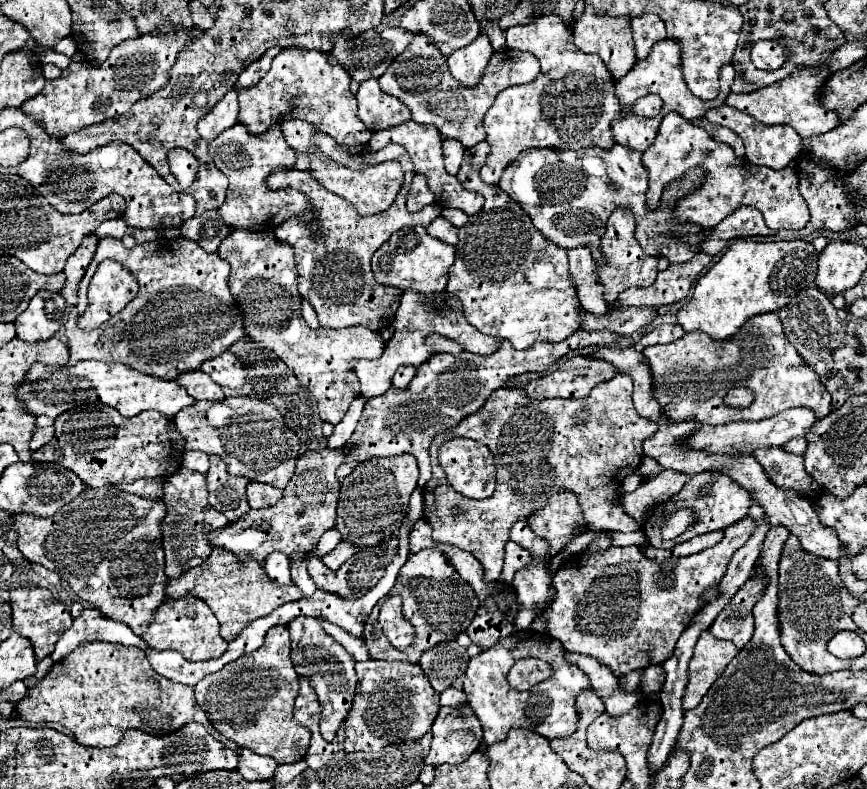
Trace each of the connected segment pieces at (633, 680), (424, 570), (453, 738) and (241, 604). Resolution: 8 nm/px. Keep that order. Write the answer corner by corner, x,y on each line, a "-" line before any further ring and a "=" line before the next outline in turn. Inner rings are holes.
632,670
632,674
624,674
624,678
618,678
618,688
624,692
634,692
640,686
640,678
642,678
644,670
=
426,548
426,550
420,550
420,552
408,556
408,562
400,568
396,586
388,592
388,596
394,596
394,594
402,596
402,614
416,628
414,644
412,644
412,648
406,648
404,652
398,652
396,648
392,648
392,644
388,642
388,638
384,636
384,632
378,624
378,610
372,610
372,614
364,626
364,640
368,644
372,658
418,662
420,654
424,654
424,650
430,650
432,646
436,646
444,640
454,640
458,634
462,634
478,610
478,600
474,596
474,590
468,586
468,582
464,582
458,576
458,572
450,566
450,562
444,558
444,554
436,548
=
468,706
440,708
432,724
432,744
426,764
460,764
474,754
482,742
482,728
=
212,548
212,554
206,558
204,564
186,570
180,578
168,578
166,598
184,598
188,594
202,598
212,608
212,612
218,616
220,622
220,634
228,642
234,640
236,634
240,634
240,630
250,622
254,622
256,618
262,618
264,614
276,610
280,604
298,600
302,596
296,584
282,588
274,586
266,576
266,572
254,560
240,564
232,552
222,548

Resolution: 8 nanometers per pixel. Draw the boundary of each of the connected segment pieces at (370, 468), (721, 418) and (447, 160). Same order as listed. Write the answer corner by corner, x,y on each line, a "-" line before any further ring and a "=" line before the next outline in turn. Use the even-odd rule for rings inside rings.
400,454
392,458
368,458
366,462
356,466
352,474
348,474
342,480
342,488
338,496
336,530
342,534
342,540
348,540
354,546
364,548
364,546
376,546
382,540
394,536
396,530
400,530
400,522
404,522
408,514
408,500
416,484
418,484
418,464
416,464
416,458
412,458
410,454
=
758,314
756,318
748,320
738,334
724,342
716,342
708,338
704,332
690,332
684,334
684,338
660,344
660,346
648,346
644,348
644,356
650,362
652,376
654,376
654,396
664,408
664,414
672,418
674,422
682,420
698,420
702,424
728,424
736,420
766,420
782,410
794,408
794,406
808,406
816,412
818,418
824,418
830,414
830,394
826,386
818,380
818,374
800,358
796,348
786,340
786,334
782,332
778,314
-
736,386
748,386
754,392
754,402
748,408
730,408
724,406
722,398
730,388
=
444,140
442,142
442,150
444,150
444,164
446,164
446,172
448,174
456,174
464,156
464,146
458,140

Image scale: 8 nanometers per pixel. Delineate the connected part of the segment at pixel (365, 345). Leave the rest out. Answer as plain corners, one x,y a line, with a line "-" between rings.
232,228
232,234
228,234
228,238
224,238
220,244
218,256
232,268
230,292
242,310
246,336
272,352
280,352
282,362
316,398
320,418
338,424
344,418
352,398
360,394
360,384
352,370
352,362
362,358
376,360
382,356
386,342
380,332
372,332
366,326
310,330
300,314
302,296
296,288
298,272
294,266
294,250
286,242
280,242
272,232

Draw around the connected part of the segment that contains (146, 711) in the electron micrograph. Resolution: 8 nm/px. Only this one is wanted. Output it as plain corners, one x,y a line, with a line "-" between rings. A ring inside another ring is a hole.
88,642
56,662
50,672
28,690
28,698
16,704
16,714
32,724
58,722
64,728
72,730
74,738
80,744
104,748
118,744
128,728
138,728
150,734
168,734
182,728
192,720
192,692
190,686
160,676
150,666
140,648
108,642

